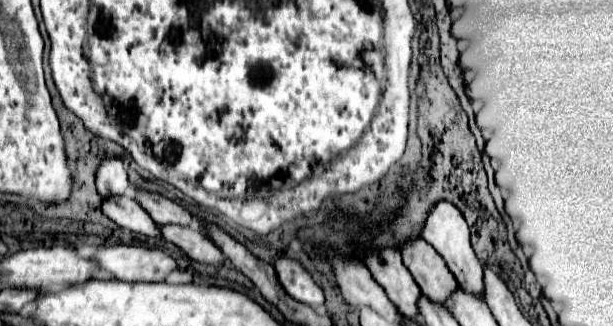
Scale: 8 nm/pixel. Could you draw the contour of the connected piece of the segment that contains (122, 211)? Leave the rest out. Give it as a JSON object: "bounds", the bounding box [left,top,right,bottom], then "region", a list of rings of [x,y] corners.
{"bounds":[101,195,161,237],"region":[[[117,195],[117,199],[101,199],[101,211],[123,229],[147,237],[161,237],[157,223],[153,223],[153,219],[131,195]]]}

